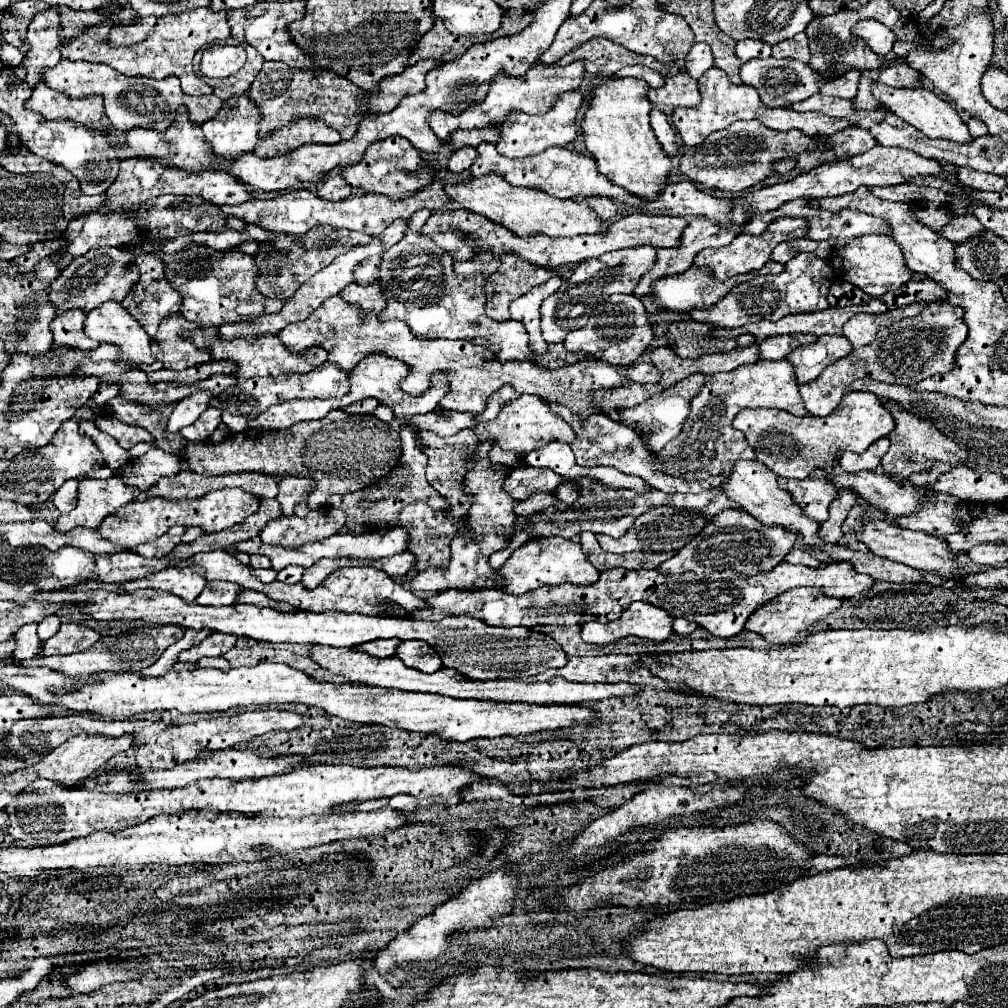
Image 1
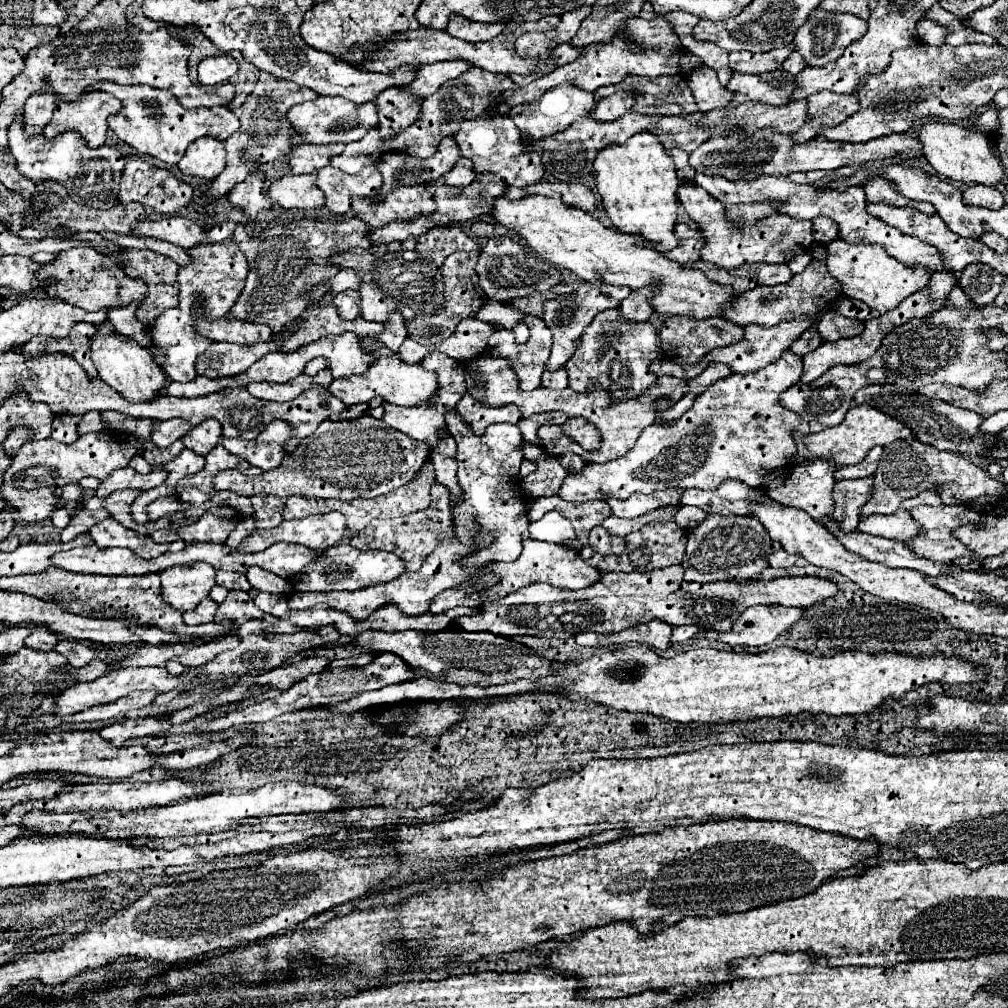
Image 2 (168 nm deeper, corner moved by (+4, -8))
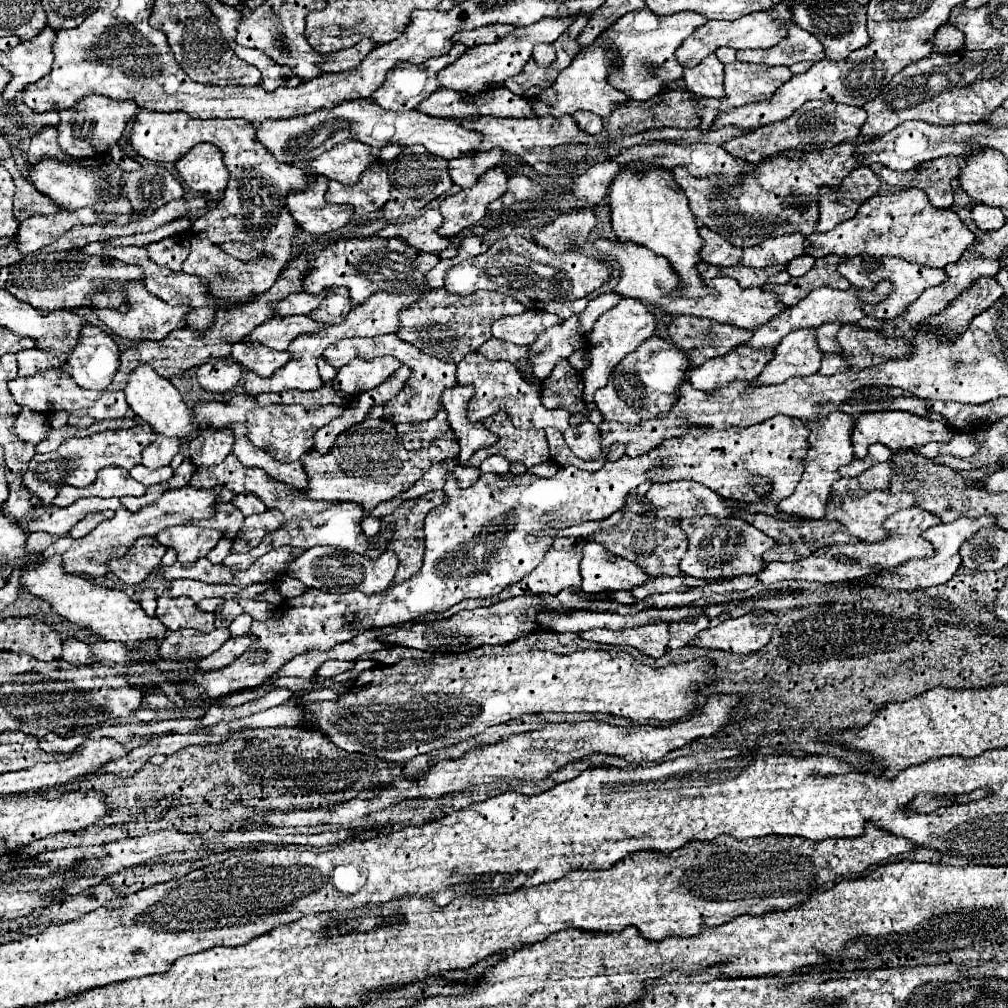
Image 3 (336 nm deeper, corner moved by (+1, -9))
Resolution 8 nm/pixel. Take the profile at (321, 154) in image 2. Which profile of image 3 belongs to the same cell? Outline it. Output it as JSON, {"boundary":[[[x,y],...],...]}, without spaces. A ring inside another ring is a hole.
{"boundary":[[[358,141],[338,143],[338,147],[322,153],[308,165],[308,171],[314,175],[326,175],[346,185],[354,185],[360,173],[374,161],[378,161],[378,147],[366,147]]]}

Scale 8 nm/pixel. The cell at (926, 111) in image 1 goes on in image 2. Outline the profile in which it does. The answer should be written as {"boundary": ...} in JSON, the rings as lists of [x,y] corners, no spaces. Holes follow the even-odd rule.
{"boundary":[[[931,120],[919,126],[919,140],[925,146],[923,154],[929,160],[929,164],[949,180],[963,184],[985,184],[985,186],[999,186],[1001,182],[1005,182],[1005,170],[999,158],[993,154],[989,142],[983,138],[983,134],[977,134],[969,128],[961,128],[957,124]]]}

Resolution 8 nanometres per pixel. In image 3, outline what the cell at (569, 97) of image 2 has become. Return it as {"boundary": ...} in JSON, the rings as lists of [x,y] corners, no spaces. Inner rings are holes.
{"boundary":[[[596,45],[584,47],[584,51],[578,55],[578,59],[574,59],[570,63],[570,67],[566,67],[558,75],[558,79],[554,81],[554,85],[548,87],[548,91],[542,91],[540,95],[528,97],[528,103],[530,103],[532,111],[538,117],[554,117],[554,119],[562,119],[562,115],[574,115],[580,109],[592,111],[592,113],[596,113],[600,117],[610,115],[612,107],[616,103],[622,103],[622,101],[628,99],[624,93],[620,93],[618,89],[614,89],[606,81],[610,57],[612,55],[604,47],[596,47]]]}

